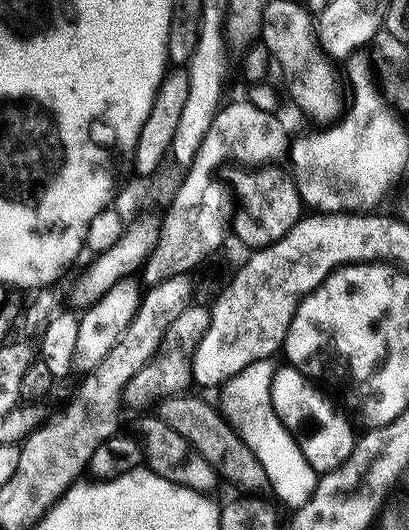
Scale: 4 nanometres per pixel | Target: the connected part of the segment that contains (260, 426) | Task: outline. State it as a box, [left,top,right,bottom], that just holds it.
[222,359,318,507]

